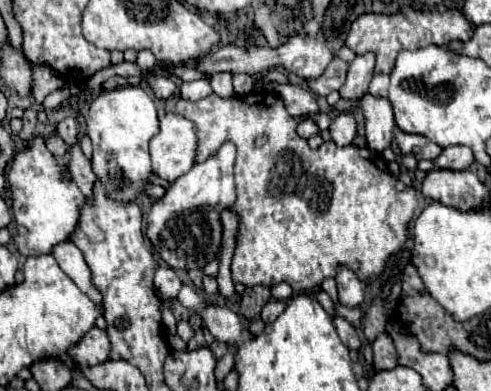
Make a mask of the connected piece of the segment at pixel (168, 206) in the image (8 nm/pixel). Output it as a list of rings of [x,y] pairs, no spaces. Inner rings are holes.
[[[231,142],[223,144],[217,154],[209,160],[195,164],[189,172],[177,178],[165,192],[163,198],[153,202],[147,216],[147,238],[151,240],[155,252],[171,268],[203,268],[209,260],[215,258],[217,246],[221,242],[221,212],[229,208],[235,200],[235,182],[233,182],[233,164],[235,164],[235,146]]]

